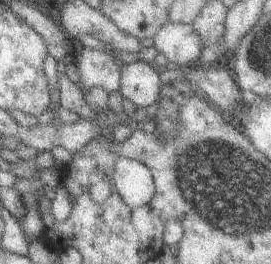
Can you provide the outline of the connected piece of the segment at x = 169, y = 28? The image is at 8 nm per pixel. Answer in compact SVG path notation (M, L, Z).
M168 21L156 32L153 40L154 49L162 53L167 61L185 68L196 65L203 50L193 24Z

